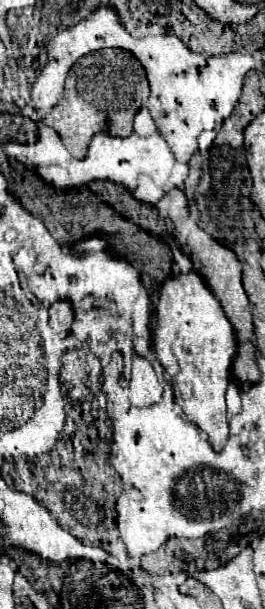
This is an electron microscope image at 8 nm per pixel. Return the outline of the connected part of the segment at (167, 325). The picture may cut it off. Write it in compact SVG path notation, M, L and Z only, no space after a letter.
M190 272L184 276L178 276L174 280L168 280L162 288L160 302L157 305L156 329L152 335L152 352L154 358L160 362L164 372L172 376L172 392L176 406L182 410L182 418L186 422L196 424L208 438L208 444L212 450L220 452L230 436L228 428L228 416L226 416L226 402L224 394L228 388L228 374L230 366L236 354L236 342L234 342L234 330L224 316L220 304L216 302L214 294L200 282L200 278Z

